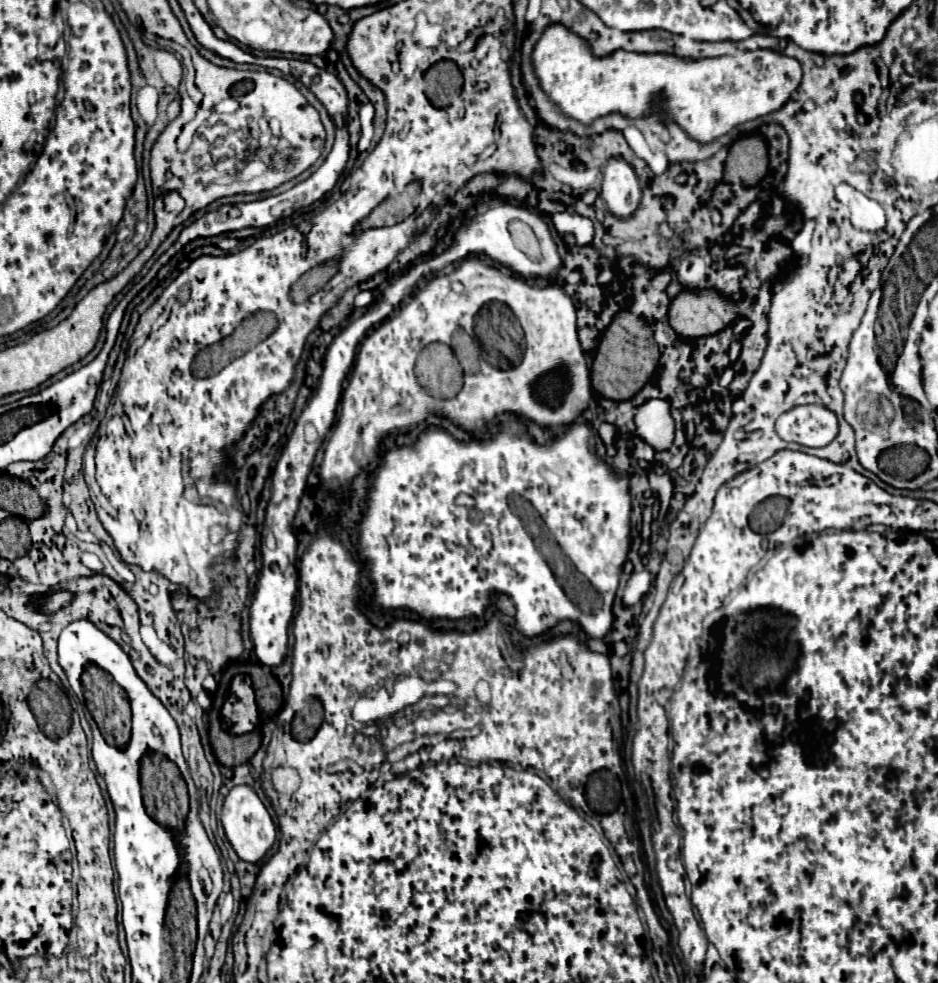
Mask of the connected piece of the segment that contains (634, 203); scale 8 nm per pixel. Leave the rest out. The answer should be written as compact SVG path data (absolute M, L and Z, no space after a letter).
M610 158L606 162L600 196L606 202L608 212L614 216L628 218L640 206L642 192L639 179L624 158Z

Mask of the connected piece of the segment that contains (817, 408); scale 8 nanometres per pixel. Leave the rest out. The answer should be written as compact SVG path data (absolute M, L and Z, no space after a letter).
M820 404L794 406L776 420L776 432L786 442L822 448L838 436L838 418Z

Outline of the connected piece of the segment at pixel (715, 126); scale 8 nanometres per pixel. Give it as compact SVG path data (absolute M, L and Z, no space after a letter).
M552 24L552 28L548 28L548 32L544 32L544 36L538 40L532 52L532 64L544 92L562 108L566 116L572 116L582 124L590 124L594 118L608 112L620 112L628 118L638 118L650 112L652 102L664 102L668 116L672 116L672 120L676 120L694 140L704 144L730 132L742 122L782 108L802 80L800 62L772 50L754 50L704 60L682 60L668 54L636 54L616 50L612 56L598 58L588 52L588 44L584 44L580 36L572 36L572 32L568 32L568 28L560 28L560 24Z

